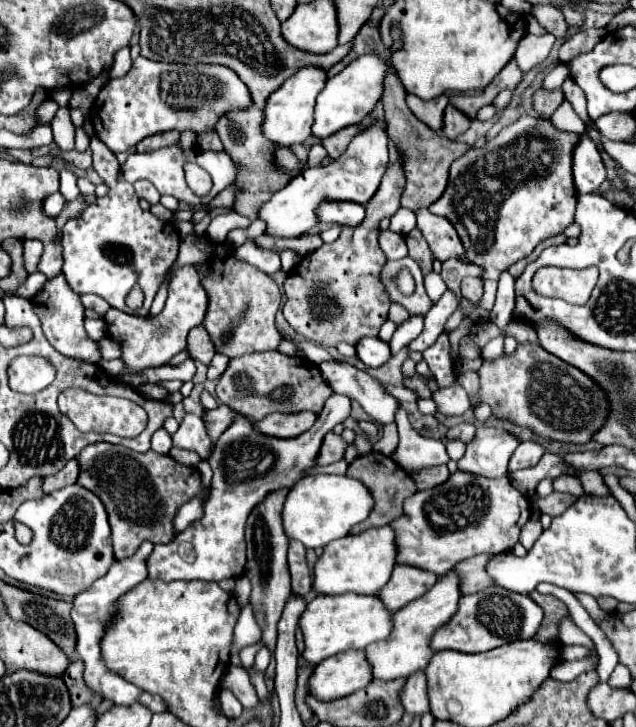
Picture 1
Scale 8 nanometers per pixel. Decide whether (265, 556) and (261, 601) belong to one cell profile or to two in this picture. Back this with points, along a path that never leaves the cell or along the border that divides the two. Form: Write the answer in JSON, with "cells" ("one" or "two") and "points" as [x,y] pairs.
{"cells":"one","points":[[263,579]]}

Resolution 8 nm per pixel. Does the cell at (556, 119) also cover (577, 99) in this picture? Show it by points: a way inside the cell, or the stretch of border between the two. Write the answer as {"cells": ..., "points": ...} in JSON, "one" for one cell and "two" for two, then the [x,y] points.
{"cells":"two","points":[[565,99],[567,99],[567,101],[569,101],[569,103],[572,105],[575,113],[584,121],[584,123],[587,123],[588,125]]}

